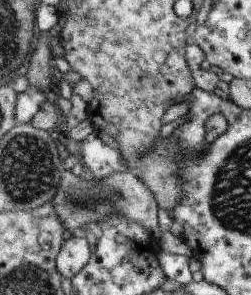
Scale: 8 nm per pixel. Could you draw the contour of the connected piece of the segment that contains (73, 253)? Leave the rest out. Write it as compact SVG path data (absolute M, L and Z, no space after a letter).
M82 234L68 235L57 256L57 267L65 278L72 279L90 262L92 252Z

